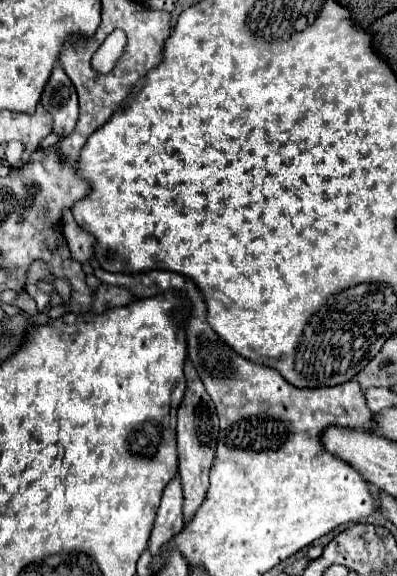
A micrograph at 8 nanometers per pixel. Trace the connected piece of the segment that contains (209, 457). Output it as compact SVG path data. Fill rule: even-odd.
M191 360L185 362L185 378L187 378L187 392L177 412L177 452L179 452L179 476L181 476L183 500L185 500L183 502L183 522L187 524L187 520L193 518L195 510L203 504L203 498L207 494L211 462L215 458L215 446L217 446L219 418L215 412L215 404L205 392L201 378L195 372Z

